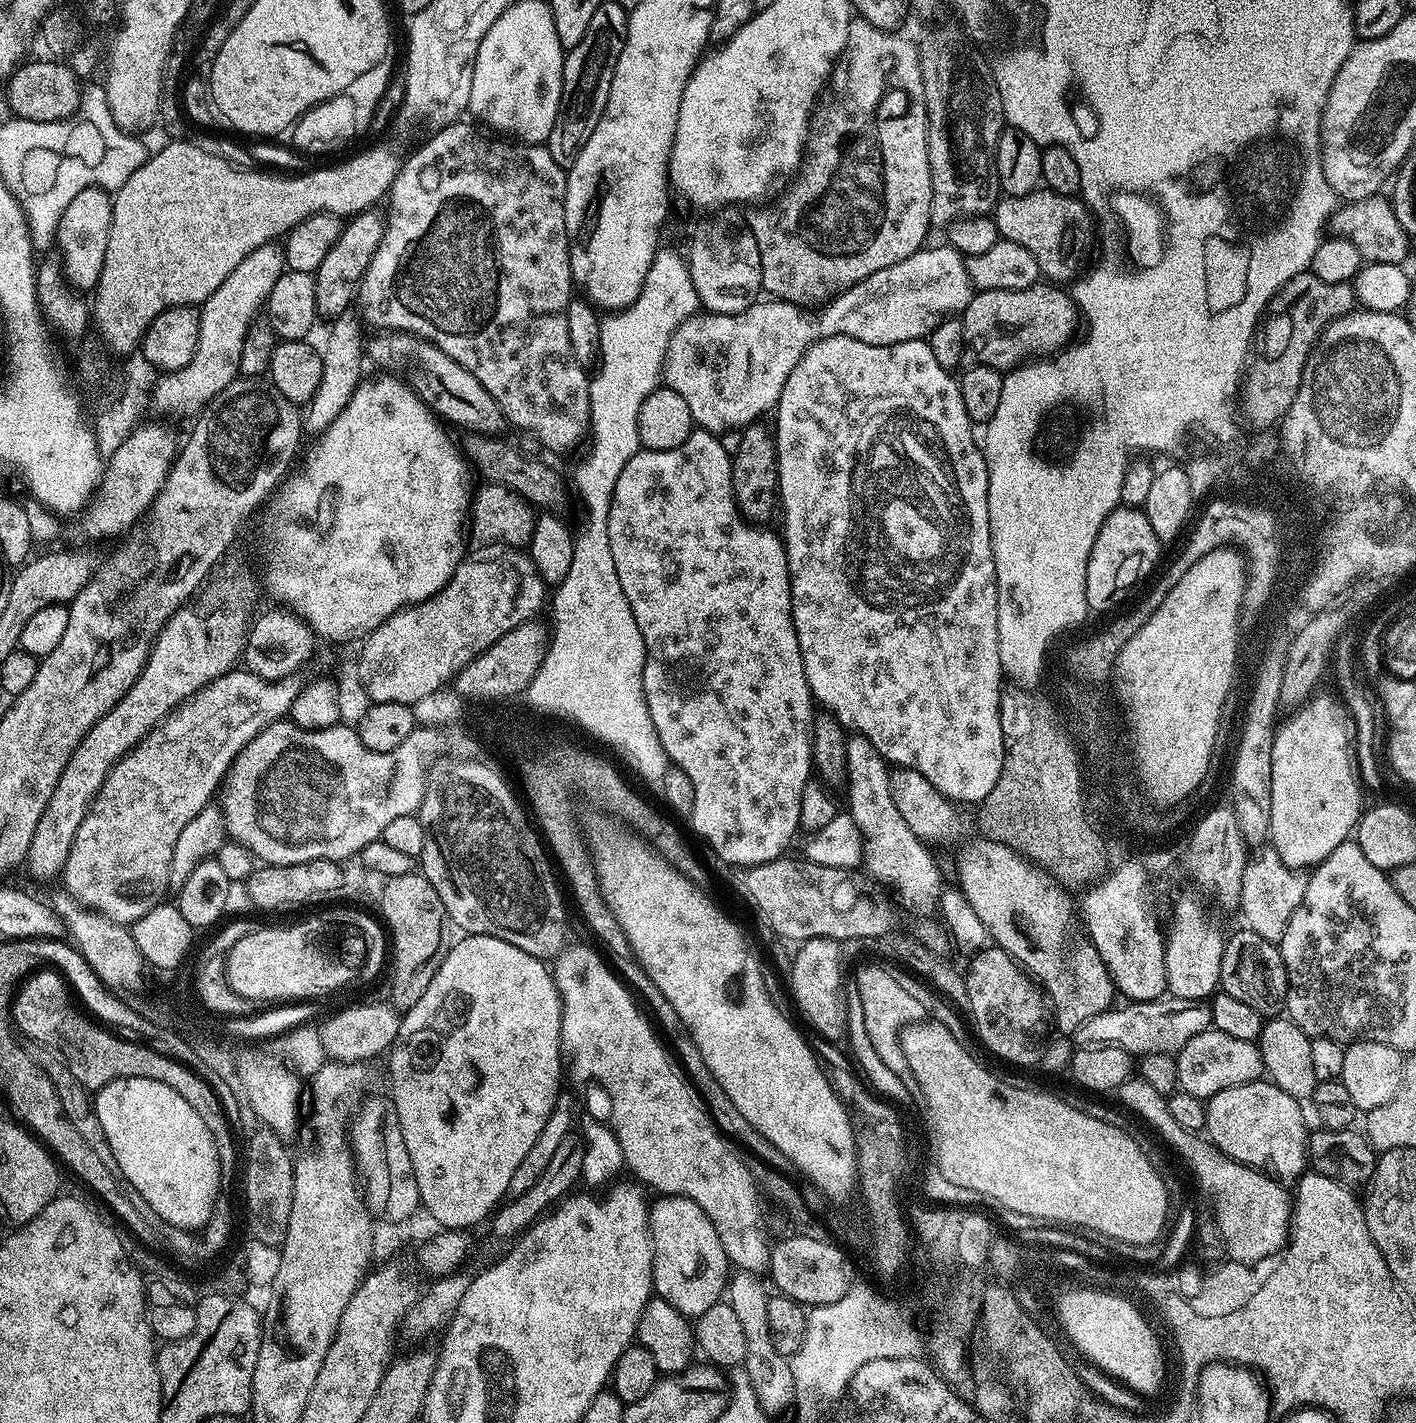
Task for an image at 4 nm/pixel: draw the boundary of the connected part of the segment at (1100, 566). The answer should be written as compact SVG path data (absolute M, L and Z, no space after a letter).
M1117 506L1102 522L1098 538L1086 566L1086 602L1093 613L1108 612L1152 567L1160 556L1162 542L1154 534L1154 526L1143 510Z

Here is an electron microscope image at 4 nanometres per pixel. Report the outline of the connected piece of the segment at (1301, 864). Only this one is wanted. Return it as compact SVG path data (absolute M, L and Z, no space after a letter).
M1316 694L1307 702L1299 705L1295 709L1296 712L1288 721L1281 723L1276 729L1276 737L1274 738L1273 746L1273 809L1270 812L1270 844L1275 848L1278 855L1282 858L1282 862L1286 862L1286 866L1295 868L1297 870L1308 870L1313 866L1322 863L1330 853L1340 844L1345 843L1349 839L1350 833L1359 824L1362 811L1359 804L1360 789L1362 787L1361 781L1358 779L1357 769L1354 767L1354 756L1350 751L1350 732L1347 728L1344 729L1344 720L1346 722L1346 712L1338 703L1337 697L1320 696Z

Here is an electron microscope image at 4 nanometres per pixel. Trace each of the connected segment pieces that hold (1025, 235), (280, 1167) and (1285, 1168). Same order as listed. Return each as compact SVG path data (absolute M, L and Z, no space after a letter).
M1043 186L1030 194L1004 196L997 200L994 219L1001 237L1018 242L1018 246L1026 246L1026 250L1038 258L1041 277L1052 282L1071 281L1081 271L1080 259L1094 244L1094 221L1083 199L1063 196Z
M261 1126L257 1132L252 1132L248 1136L248 1161L243 1161L242 1164L242 1176L244 1172L244 1204L248 1207L248 1228L252 1231L251 1239L257 1244L265 1244L271 1248L280 1248L283 1245L286 1238L286 1230L290 1226L290 1210L292 1209L292 1203L294 1202L294 1178L296 1177L296 1170L294 1167L293 1153L288 1153L288 1148L283 1144L281 1133L277 1132L275 1128L271 1126Z
M1261 1078L1242 1086L1218 1090L1218 1094L1206 1102L1206 1107L1206 1136L1219 1152L1224 1152L1239 1164L1259 1168L1288 1186L1295 1185L1304 1175L1309 1163L1310 1132L1304 1129L1301 1101L1286 1094L1286 1090Z

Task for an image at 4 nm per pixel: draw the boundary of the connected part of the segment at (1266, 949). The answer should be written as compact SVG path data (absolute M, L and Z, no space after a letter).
M1247 926L1241 927L1241 932L1229 935L1224 942L1220 988L1230 997L1238 998L1238 1002L1260 1012L1264 1018L1279 1013L1276 1011L1285 1007L1288 998L1286 966L1279 947L1262 938L1262 934L1254 934Z

